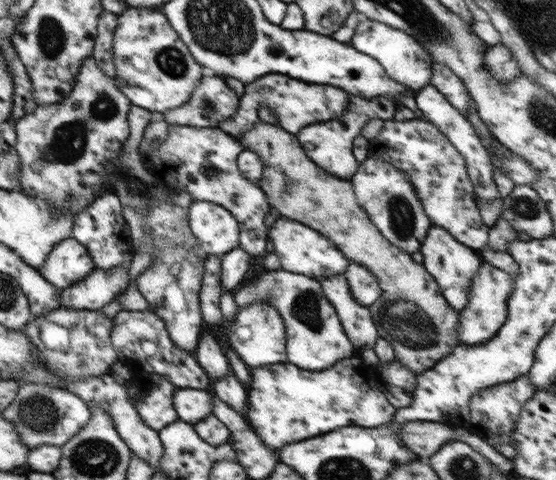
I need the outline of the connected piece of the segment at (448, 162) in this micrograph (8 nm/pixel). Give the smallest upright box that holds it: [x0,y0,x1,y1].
[368,119,489,252]

